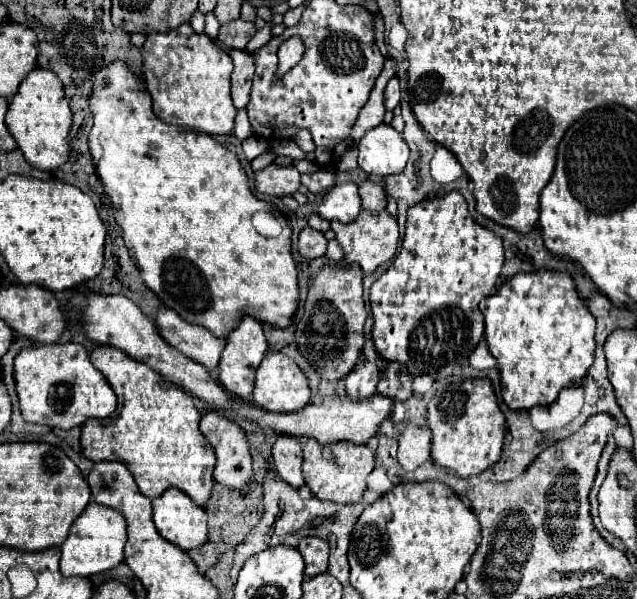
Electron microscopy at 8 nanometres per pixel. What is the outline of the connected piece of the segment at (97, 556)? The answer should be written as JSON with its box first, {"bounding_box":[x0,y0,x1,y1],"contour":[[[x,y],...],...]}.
{"bounding_box":[60,503,126,577],"contour":[[[88,503],[86,509],[80,513],[80,517],[72,523],[68,539],[64,541],[62,557],[60,557],[60,573],[64,577],[90,577],[100,571],[108,571],[116,567],[124,559],[124,545],[126,545],[126,519],[120,511],[98,505],[98,503]]]}

